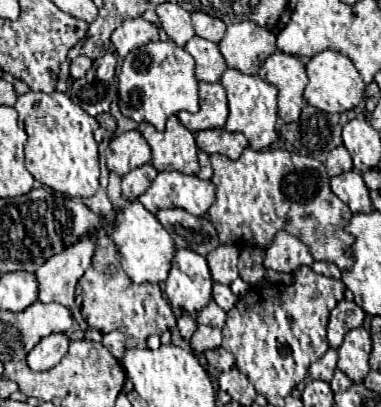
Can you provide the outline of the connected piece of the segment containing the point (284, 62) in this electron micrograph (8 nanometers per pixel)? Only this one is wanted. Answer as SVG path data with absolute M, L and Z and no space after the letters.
M275 51L261 65L259 77L279 89L279 117L287 123L297 121L303 107L303 89L307 85L301 59Z

